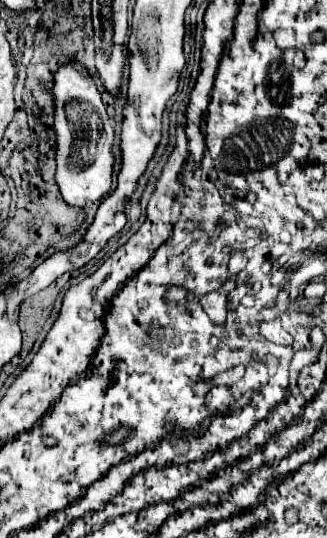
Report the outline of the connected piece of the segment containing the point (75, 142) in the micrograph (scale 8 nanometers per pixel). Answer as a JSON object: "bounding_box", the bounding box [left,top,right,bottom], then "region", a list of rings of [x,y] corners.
{"bounding_box":[53,63,115,207],"region":[[[67,63],[55,73],[55,87],[53,87],[53,101],[55,101],[55,129],[57,129],[57,185],[61,189],[63,199],[73,207],[85,207],[89,201],[95,203],[103,199],[111,191],[111,171],[113,171],[113,141],[115,129],[113,121],[109,119],[105,105],[101,101],[101,93],[97,91],[93,79],[89,77],[87,69],[79,63]]]}

